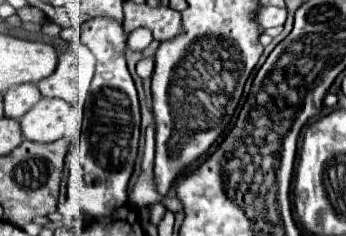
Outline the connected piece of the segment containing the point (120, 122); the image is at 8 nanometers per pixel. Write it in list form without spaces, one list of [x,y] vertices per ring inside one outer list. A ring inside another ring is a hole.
[[[93,18],[79,26],[79,42],[95,56],[95,76],[85,104],[85,118],[79,138],[67,154],[69,190],[77,192],[79,208],[93,218],[109,216],[115,208],[127,202],[127,182],[133,172],[139,146],[139,100],[133,78],[125,64],[127,34],[123,26],[109,18]]]

